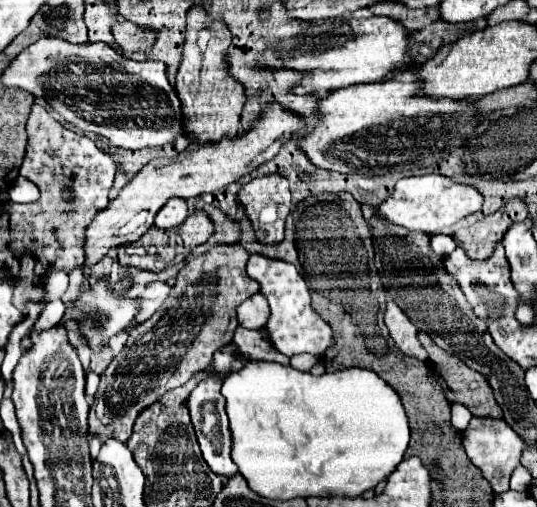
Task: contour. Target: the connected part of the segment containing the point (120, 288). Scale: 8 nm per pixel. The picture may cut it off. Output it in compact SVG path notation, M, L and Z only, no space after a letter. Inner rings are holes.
M129 275L121 277L115 283L111 283L109 277L99 277L93 285L87 285L87 291L79 293L79 297L73 301L71 307L67 307L65 319L73 319L77 323L81 335L87 339L93 353L105 351L109 339L113 335L127 331L133 317L137 315L137 309L141 307L141 299L139 297L135 297L135 299L127 297L131 287L133 287L133 279Z

